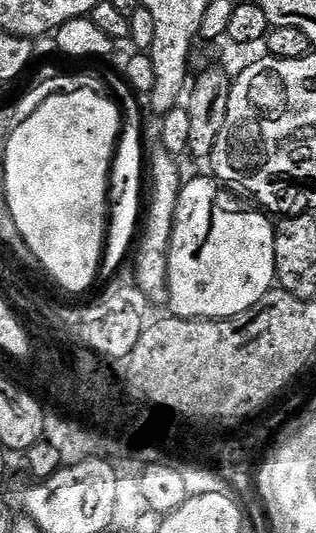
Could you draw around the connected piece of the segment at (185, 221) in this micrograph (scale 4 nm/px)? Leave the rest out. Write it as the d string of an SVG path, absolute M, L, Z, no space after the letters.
M200 176L199 178L180 185L177 208L173 216L173 232L169 240L169 252L167 253L167 292L166 301L171 301L170 313L177 318L206 318L214 320L217 318L232 318L257 304L276 285L275 281L275 257L273 256L273 240L275 239L275 227L272 219L266 213L254 214L251 210L226 210L219 203L220 183L211 176Z

